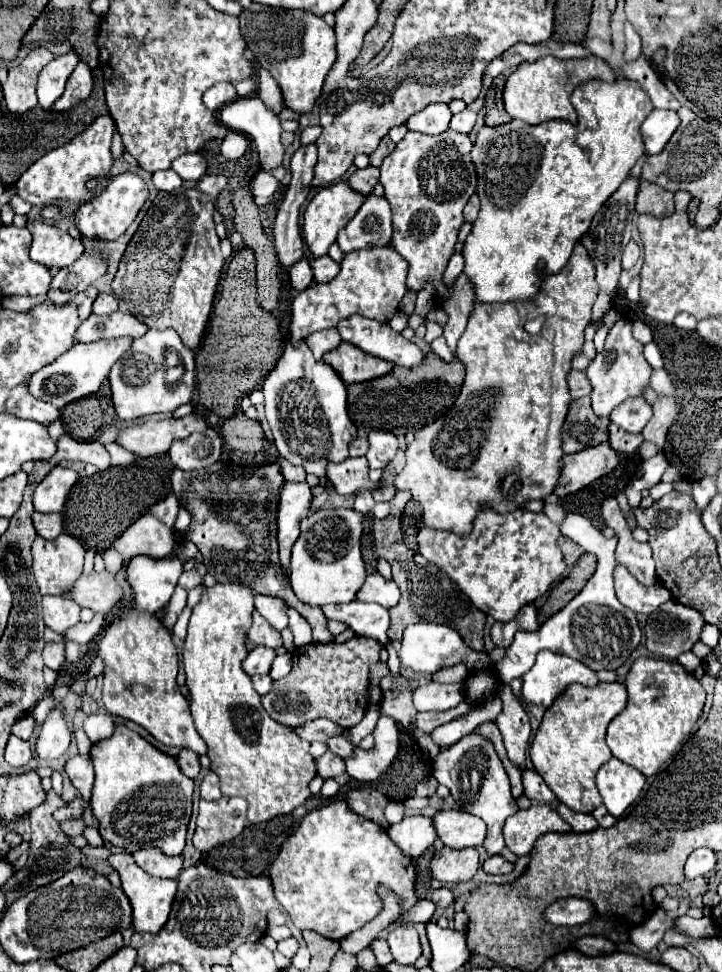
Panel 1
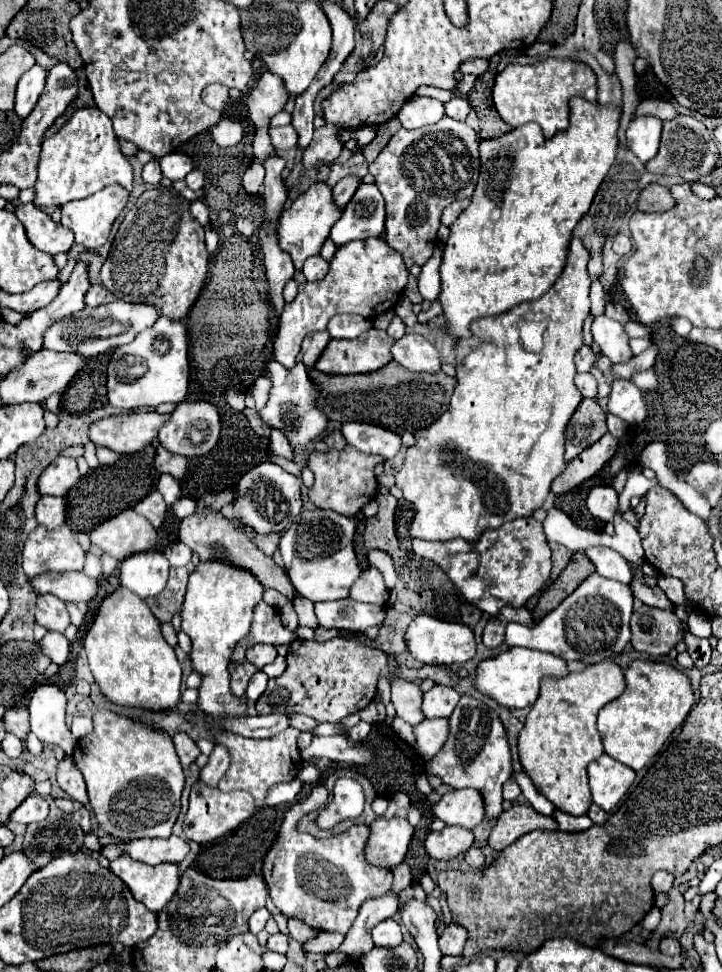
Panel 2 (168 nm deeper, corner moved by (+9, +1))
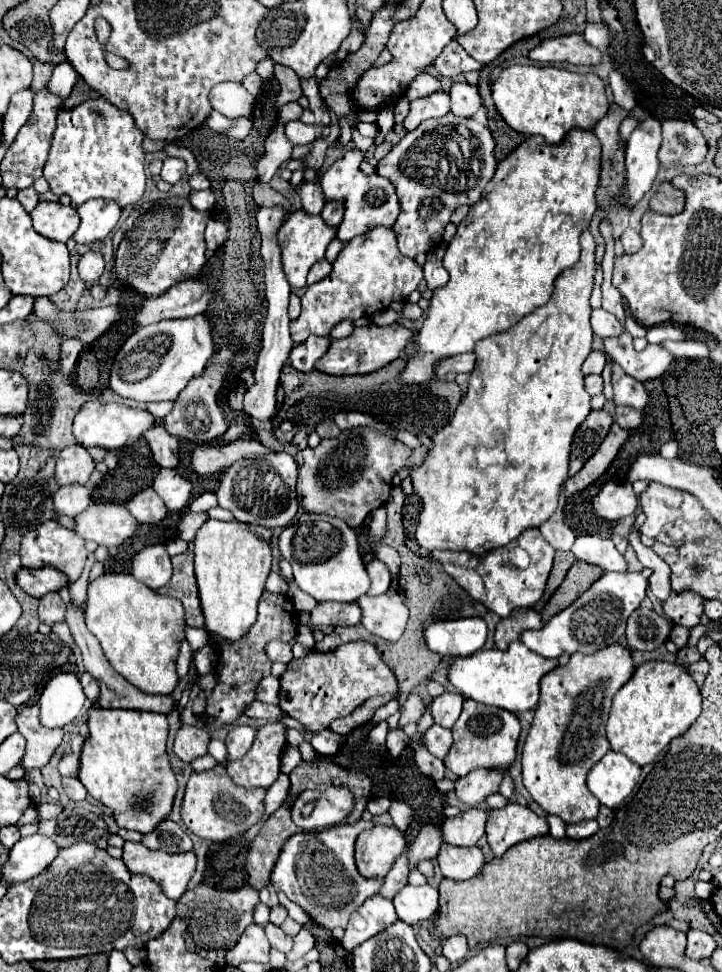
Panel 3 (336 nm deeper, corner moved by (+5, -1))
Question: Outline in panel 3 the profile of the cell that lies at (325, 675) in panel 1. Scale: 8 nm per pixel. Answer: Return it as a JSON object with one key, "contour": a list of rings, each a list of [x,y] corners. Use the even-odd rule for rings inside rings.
{"contour":[[[350,641],[336,651],[312,651],[302,659],[292,659],[280,677],[280,707],[302,723],[310,733],[326,729],[334,719],[350,715],[358,705],[374,695],[394,695],[396,677],[380,659],[376,647],[368,641]]]}

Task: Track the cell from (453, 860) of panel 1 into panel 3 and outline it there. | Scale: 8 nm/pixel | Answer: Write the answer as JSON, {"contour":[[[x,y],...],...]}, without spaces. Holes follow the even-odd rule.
{"contour":[[[480,807],[464,809],[460,815],[444,821],[444,825],[442,825],[444,841],[458,843],[464,847],[476,845],[478,839],[486,831],[486,819],[488,819],[486,809],[480,809]]]}

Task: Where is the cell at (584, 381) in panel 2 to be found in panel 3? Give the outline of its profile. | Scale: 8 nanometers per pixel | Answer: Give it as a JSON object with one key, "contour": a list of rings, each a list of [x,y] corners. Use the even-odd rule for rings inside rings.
{"contour":[[[588,375],[588,377],[586,377],[586,391],[588,391],[590,395],[600,395],[602,389],[604,389],[604,379],[602,379],[602,375]]]}

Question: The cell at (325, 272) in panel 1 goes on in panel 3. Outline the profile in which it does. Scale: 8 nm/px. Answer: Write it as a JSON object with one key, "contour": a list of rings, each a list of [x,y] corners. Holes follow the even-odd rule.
{"contour":[[[322,259],[320,263],[314,263],[312,269],[310,269],[310,273],[308,273],[308,285],[318,283],[318,281],[322,281],[324,277],[328,277],[328,275],[330,275],[330,269],[332,269],[332,265],[330,265],[326,259]]]}

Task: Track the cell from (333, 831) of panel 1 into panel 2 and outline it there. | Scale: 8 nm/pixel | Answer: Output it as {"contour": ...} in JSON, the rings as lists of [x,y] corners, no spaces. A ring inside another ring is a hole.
{"contour":[[[316,785],[306,801],[296,803],[286,811],[276,841],[264,857],[262,875],[268,889],[272,889],[274,905],[284,917],[296,917],[316,931],[348,933],[362,903],[388,893],[394,875],[390,869],[376,867],[366,861],[364,849],[370,835],[368,825],[352,825],[344,833],[330,835],[326,839],[318,839],[296,829],[300,819],[310,811],[320,811],[328,803],[328,797],[328,789],[324,785]]]}

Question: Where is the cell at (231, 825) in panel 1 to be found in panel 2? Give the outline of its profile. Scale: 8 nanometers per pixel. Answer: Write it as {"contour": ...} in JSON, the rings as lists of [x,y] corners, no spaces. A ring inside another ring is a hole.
{"contour":[[[196,781],[190,793],[190,807],[186,813],[184,821],[184,833],[190,841],[196,843],[210,843],[228,831],[236,829],[242,821],[252,817],[256,805],[252,807],[252,795],[244,791],[232,791],[232,793],[222,793],[220,789],[208,789],[204,783]]]}

